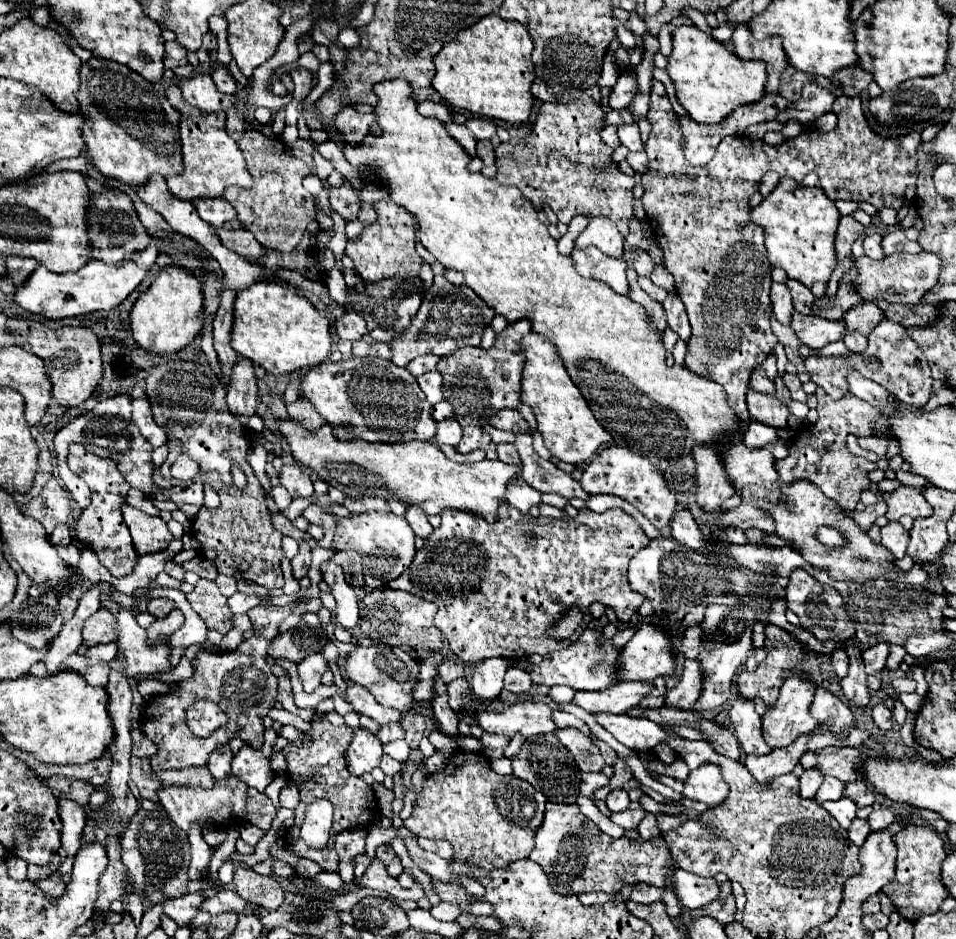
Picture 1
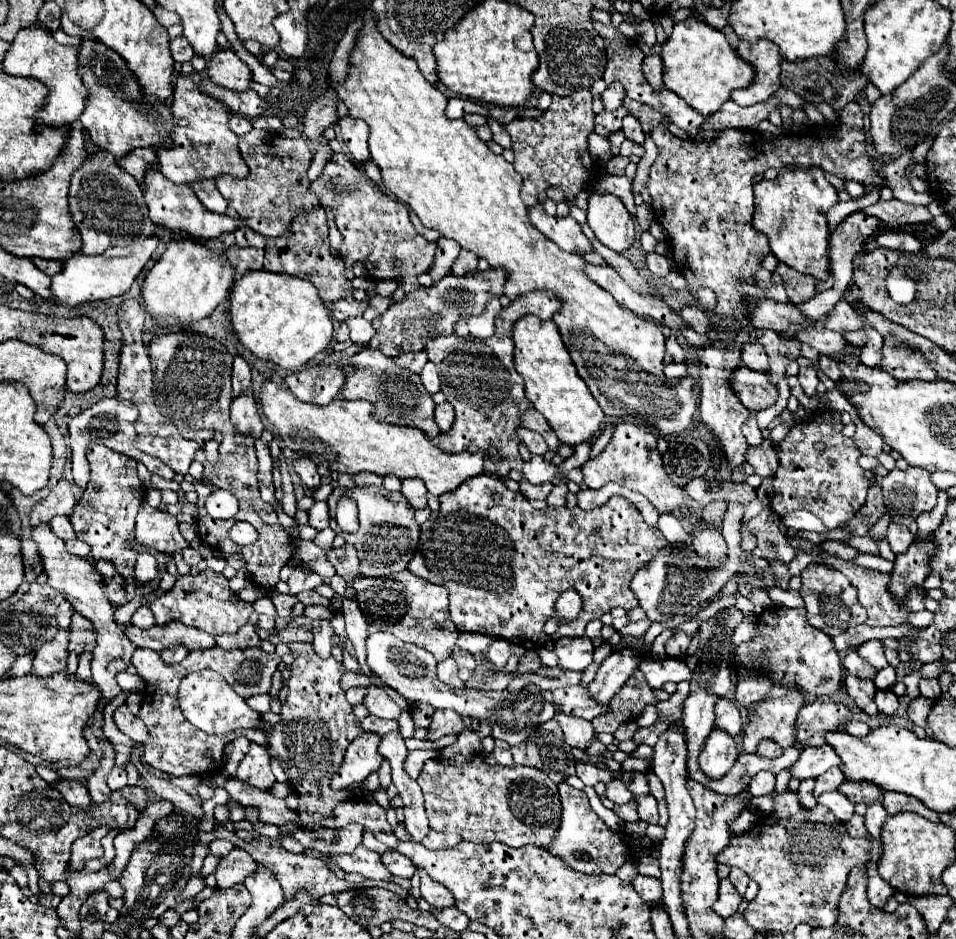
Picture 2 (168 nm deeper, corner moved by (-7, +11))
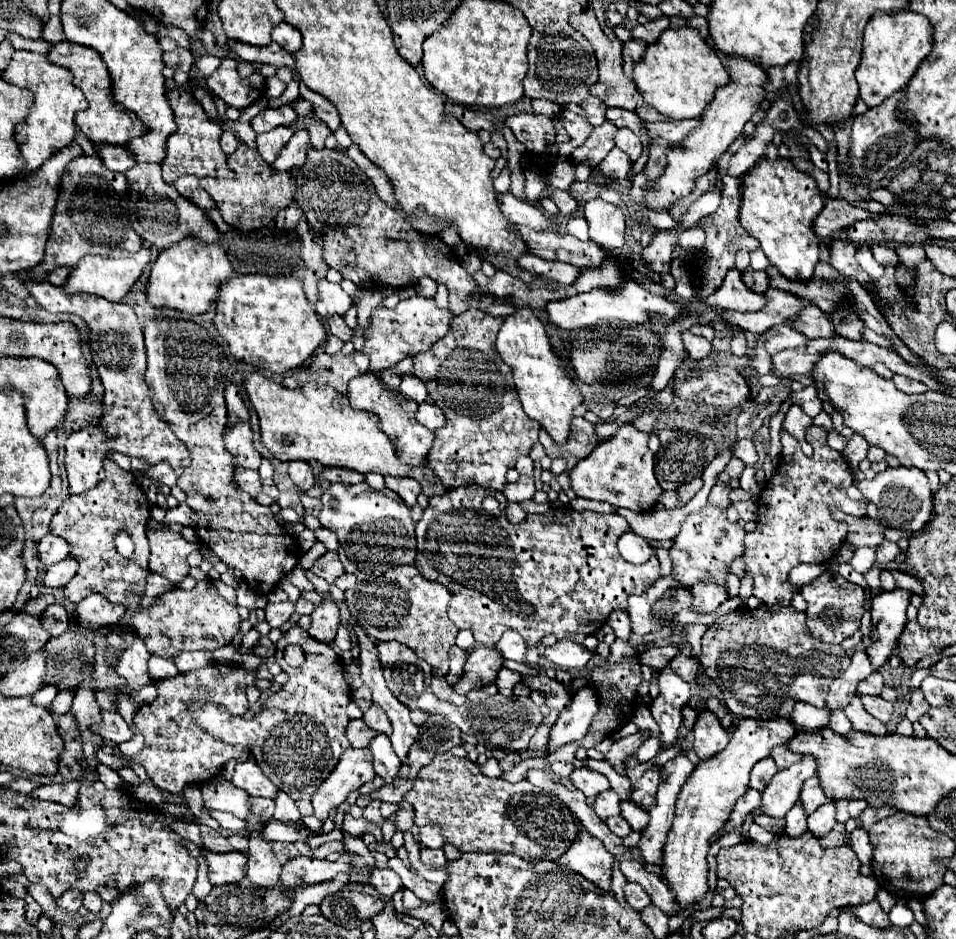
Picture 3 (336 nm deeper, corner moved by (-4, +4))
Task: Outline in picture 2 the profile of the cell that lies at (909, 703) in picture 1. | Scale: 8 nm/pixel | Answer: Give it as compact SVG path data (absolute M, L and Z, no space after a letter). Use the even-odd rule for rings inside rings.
M920 680L920 694L924 698L936 700L940 696L940 684L938 684L938 680Z

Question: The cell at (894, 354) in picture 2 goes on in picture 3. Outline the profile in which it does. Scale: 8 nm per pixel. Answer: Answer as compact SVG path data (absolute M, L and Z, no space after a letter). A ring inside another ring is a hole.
M895 375L895 377L893 377L893 381L895 381L895 385L897 385L903 393L925 393L925 391L929 391L929 387L927 387L927 385L919 383L919 381L913 381L913 379L909 379L909 377Z

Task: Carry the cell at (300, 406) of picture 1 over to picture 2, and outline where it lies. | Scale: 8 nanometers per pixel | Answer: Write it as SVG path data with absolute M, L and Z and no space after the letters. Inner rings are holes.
M332 364L324 370L320 368L300 370L286 378L286 386L298 400L318 406L332 402L338 396L342 384L344 374L340 372L340 364Z

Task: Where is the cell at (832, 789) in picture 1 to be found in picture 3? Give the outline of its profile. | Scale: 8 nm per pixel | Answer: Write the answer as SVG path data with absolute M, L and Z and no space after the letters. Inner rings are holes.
M809 777L805 783L803 783L803 789L801 789L801 797L799 797L803 809L807 815L811 815L815 809L819 809L823 803L831 801L823 795L821 787L819 787L819 779L817 777Z

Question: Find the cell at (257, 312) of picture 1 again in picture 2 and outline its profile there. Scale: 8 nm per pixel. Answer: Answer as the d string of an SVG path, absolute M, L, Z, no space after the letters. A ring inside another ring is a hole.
M246 272L236 278L230 298L230 318L232 330L244 348L286 370L302 368L316 354L324 352L334 338L330 314L314 284L288 274Z

